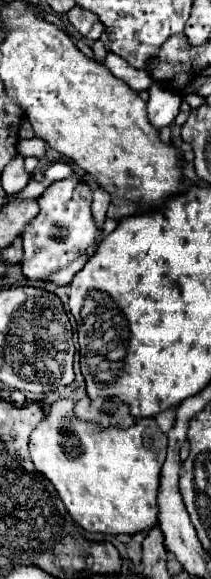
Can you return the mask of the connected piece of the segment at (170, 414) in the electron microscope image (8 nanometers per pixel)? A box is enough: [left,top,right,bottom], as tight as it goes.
[155,410,175,433]

